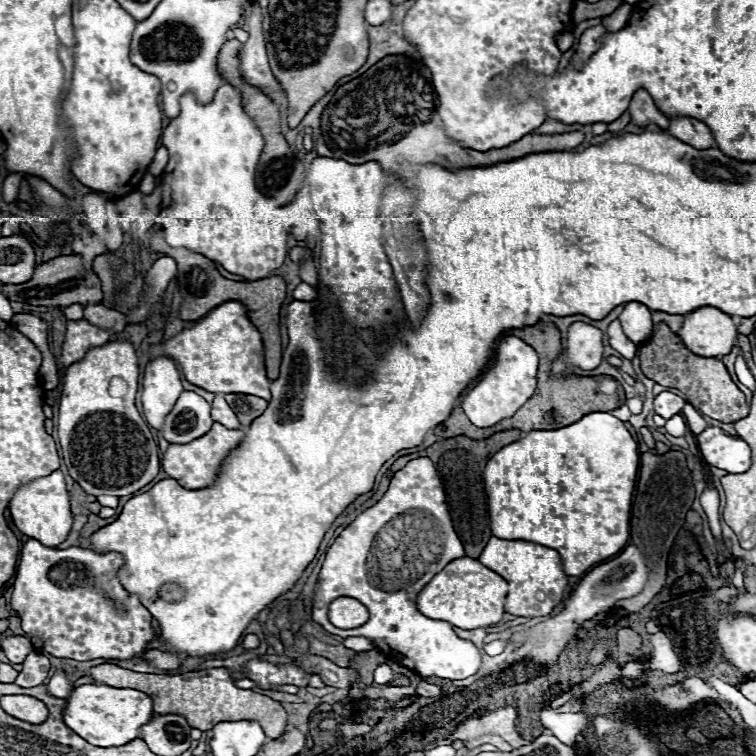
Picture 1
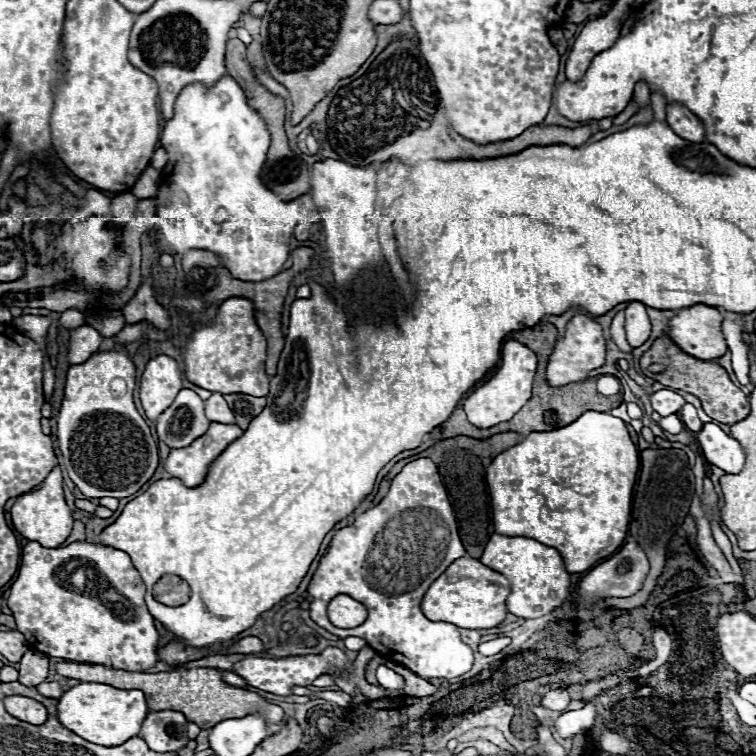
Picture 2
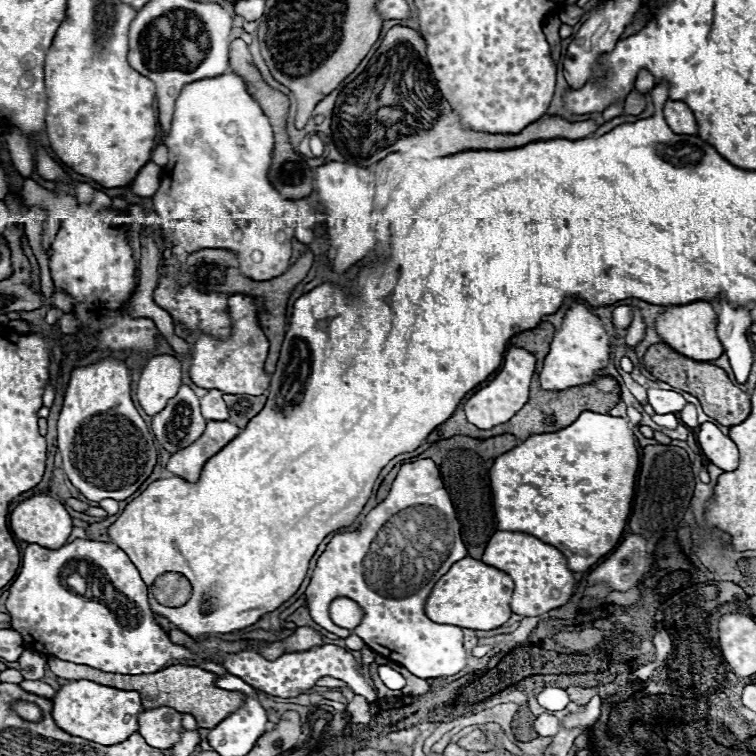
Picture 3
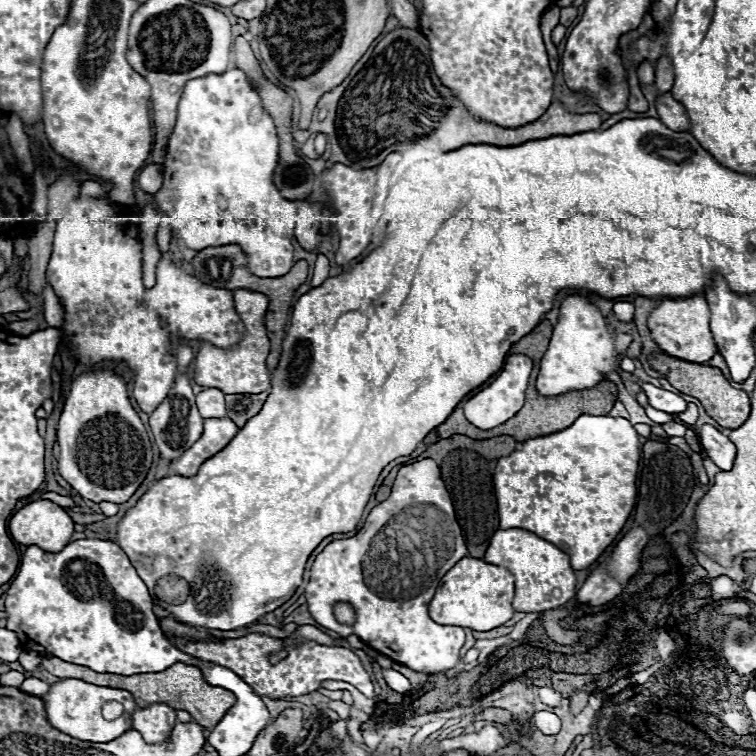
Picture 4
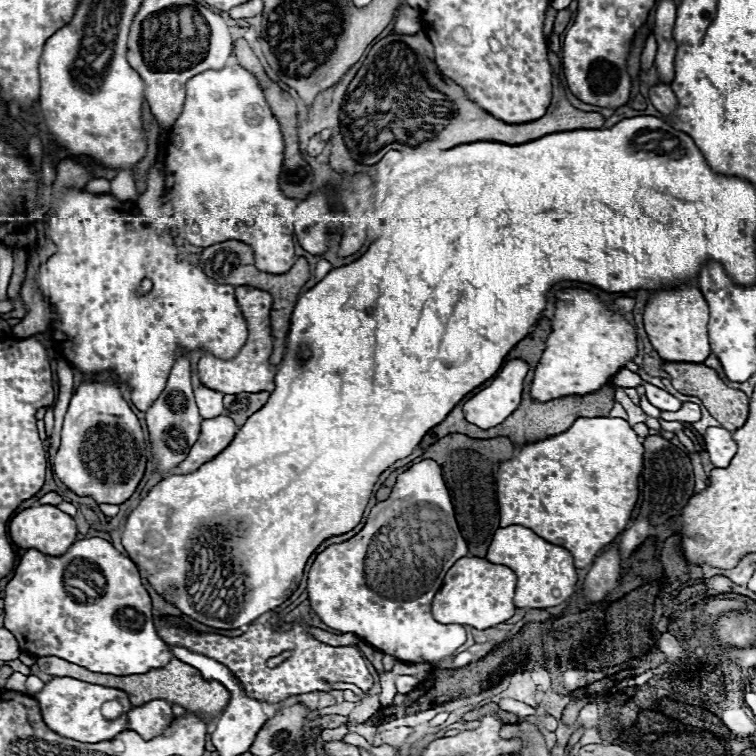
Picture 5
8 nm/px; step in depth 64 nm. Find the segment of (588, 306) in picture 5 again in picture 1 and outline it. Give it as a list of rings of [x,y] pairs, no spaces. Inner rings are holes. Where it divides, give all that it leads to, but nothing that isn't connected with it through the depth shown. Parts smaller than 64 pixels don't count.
[[[574,322],[568,328],[566,350],[552,364],[554,374],[572,374],[572,366],[594,370],[602,362],[602,332],[590,324]]]

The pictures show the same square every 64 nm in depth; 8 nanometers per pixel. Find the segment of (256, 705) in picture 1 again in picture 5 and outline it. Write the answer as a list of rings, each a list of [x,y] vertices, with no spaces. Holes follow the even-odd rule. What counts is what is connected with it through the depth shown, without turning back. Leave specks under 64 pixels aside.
[[[46,656],[46,658],[38,658],[38,668],[50,676],[70,676],[70,678],[78,678],[90,684],[100,684],[100,686],[108,686],[108,688],[118,688],[128,692],[132,706],[142,706],[150,700],[166,700],[170,704],[180,704],[182,708],[186,708],[190,714],[198,714],[204,722],[212,722],[216,720],[222,710],[228,706],[228,698],[230,692],[218,684],[218,682],[208,682],[202,678],[202,674],[198,670],[194,670],[194,666],[180,662],[178,658],[174,658],[170,664],[166,664],[164,668],[158,670],[150,670],[146,674],[132,674],[132,676],[112,676],[112,674],[94,674],[82,666],[74,666],[72,662],[66,662],[62,658],[54,658],[54,656]]]

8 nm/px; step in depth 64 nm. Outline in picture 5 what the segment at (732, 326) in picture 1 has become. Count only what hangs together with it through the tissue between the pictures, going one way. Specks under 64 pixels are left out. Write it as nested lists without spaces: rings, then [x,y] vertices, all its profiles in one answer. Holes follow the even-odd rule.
[[[688,284],[676,290],[662,290],[654,292],[648,306],[644,308],[644,326],[648,338],[662,360],[670,362],[704,362],[710,354],[710,340],[708,340],[708,304],[702,292]]]

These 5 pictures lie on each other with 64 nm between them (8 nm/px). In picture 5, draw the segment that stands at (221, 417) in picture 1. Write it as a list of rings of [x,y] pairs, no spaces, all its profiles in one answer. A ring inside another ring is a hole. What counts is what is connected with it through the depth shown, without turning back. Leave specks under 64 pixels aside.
[[[200,386],[198,390],[194,390],[194,396],[196,396],[196,404],[198,404],[198,410],[200,410],[202,418],[216,418],[224,412],[220,392],[210,390],[206,386]]]

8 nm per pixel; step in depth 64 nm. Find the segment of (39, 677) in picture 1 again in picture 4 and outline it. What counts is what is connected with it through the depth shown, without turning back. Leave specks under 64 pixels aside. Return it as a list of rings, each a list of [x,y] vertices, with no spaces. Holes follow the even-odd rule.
[[[24,650],[18,660],[24,666],[26,676],[34,676],[40,670],[40,664],[42,664],[42,656],[40,654],[34,654],[34,652],[28,652],[28,650]]]

